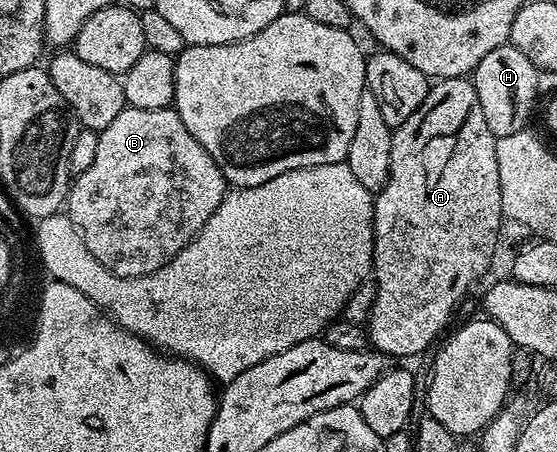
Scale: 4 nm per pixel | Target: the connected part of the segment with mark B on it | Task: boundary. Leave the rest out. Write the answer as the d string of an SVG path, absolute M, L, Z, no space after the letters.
M127 106L120 112L120 116L116 116L116 120L112 120L112 124L108 124L108 128L100 131L96 144L96 157L92 159L89 168L84 168L84 172L77 174L71 181L70 193L66 196L64 210L72 220L72 224L80 232L80 236L84 240L84 248L88 248L88 252L92 252L92 256L96 256L96 260L100 260L100 264L104 264L104 268L108 268L121 278L135 278L136 276L148 276L152 272L164 268L164 264L168 264L168 260L175 258L198 235L200 228L204 228L204 224L208 224L208 216L212 216L212 212L216 212L216 208L220 208L227 193L228 183L226 177L220 172L216 160L212 160L212 156L208 156L208 152L204 152L204 144L200 144L200 140L196 140L196 136L192 136L192 132L188 132L188 128L184 128L184 120L180 120L177 110Z

